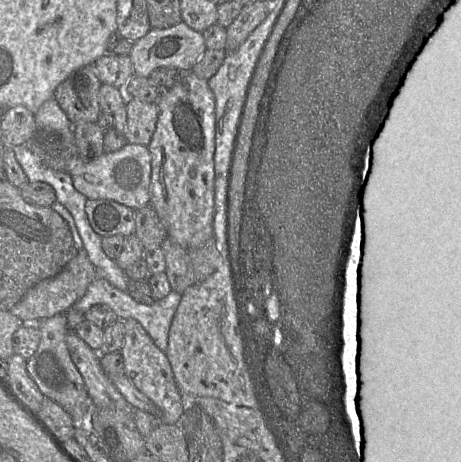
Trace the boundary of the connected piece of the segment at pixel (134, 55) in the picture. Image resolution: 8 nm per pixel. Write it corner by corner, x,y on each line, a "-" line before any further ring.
184,21
170,28
151,28
146,35
133,41
129,55
133,64
133,75
149,77
159,67
174,67
181,71
192,71
206,49
203,33
192,29

